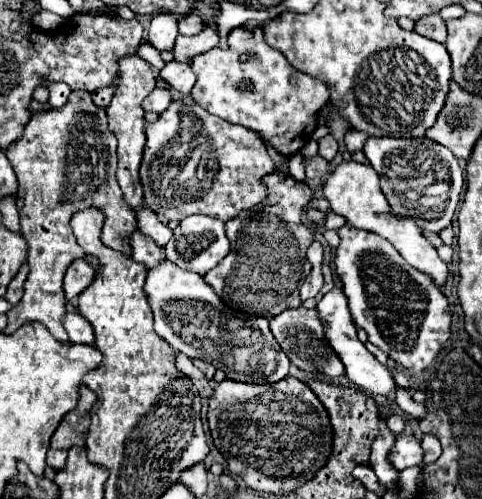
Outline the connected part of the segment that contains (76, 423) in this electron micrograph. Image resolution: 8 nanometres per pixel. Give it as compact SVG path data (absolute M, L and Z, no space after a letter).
M85 385L79 387L79 401L75 411L69 411L59 423L57 431L51 437L51 447L47 451L47 465L55 471L61 471L67 463L67 453L71 447L85 447L85 439L89 433L89 411L97 395Z

